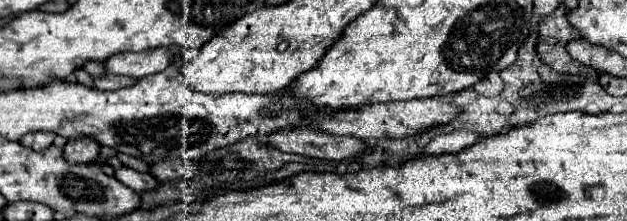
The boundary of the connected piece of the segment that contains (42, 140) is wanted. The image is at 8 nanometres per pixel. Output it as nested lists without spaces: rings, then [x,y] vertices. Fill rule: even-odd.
[[[33,131],[33,133],[27,133],[21,137],[21,143],[39,151],[39,149],[45,149],[47,145],[51,145],[55,139],[55,133],[45,133],[45,131]]]

